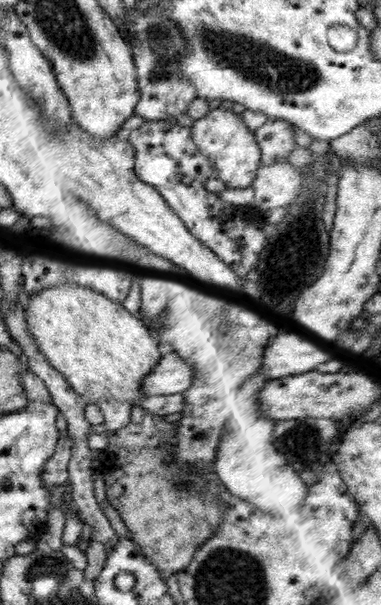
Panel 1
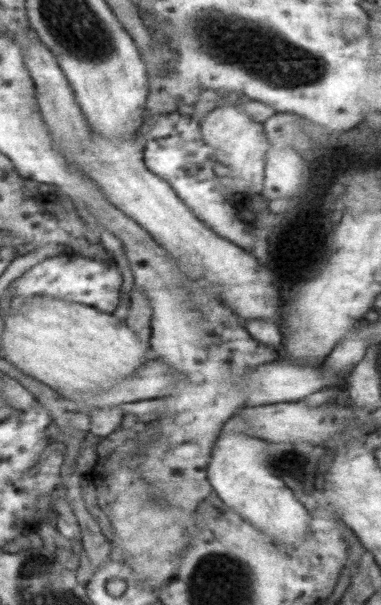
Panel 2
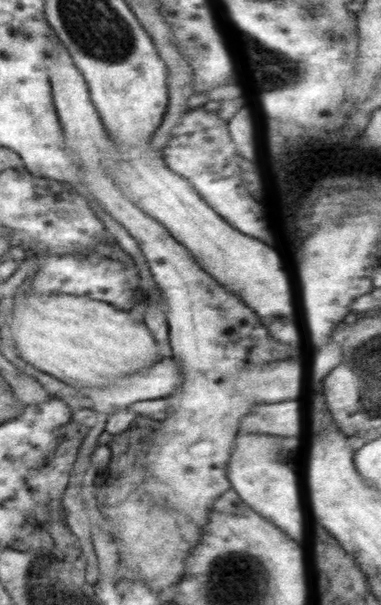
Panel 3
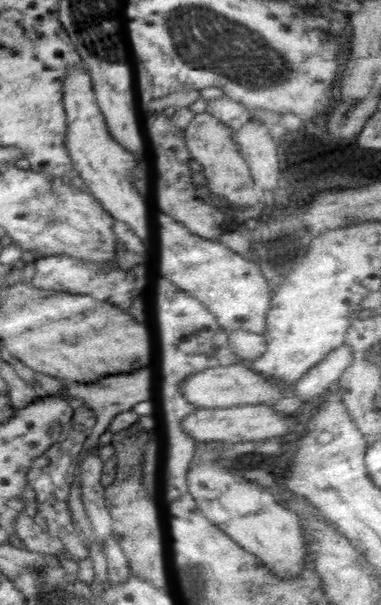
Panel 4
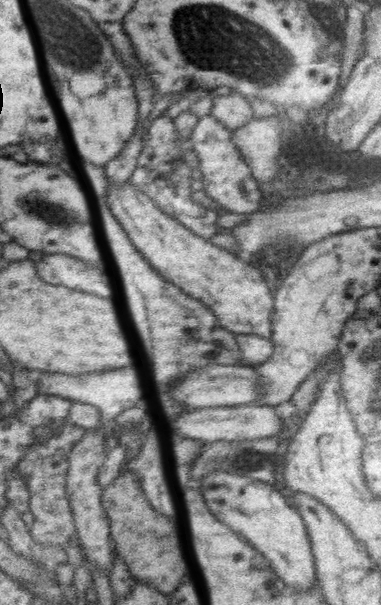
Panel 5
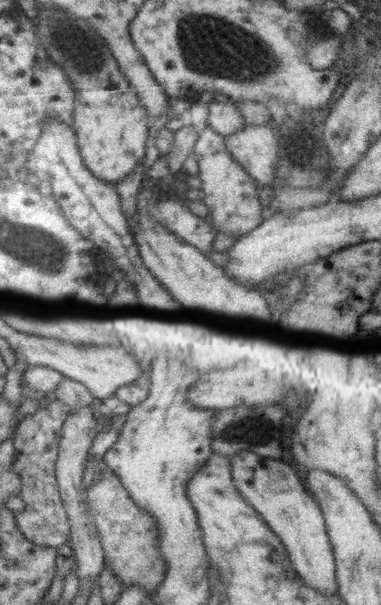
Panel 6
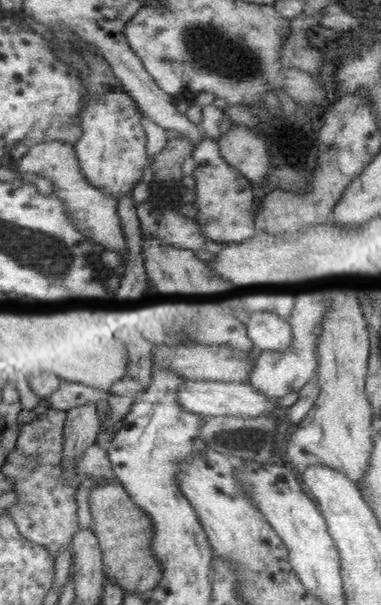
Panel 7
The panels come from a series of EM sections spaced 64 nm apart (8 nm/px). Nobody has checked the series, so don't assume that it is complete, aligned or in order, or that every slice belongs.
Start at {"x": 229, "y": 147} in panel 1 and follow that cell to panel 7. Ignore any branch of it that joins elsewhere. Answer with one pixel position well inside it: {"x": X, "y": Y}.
{"x": 226, "y": 202}

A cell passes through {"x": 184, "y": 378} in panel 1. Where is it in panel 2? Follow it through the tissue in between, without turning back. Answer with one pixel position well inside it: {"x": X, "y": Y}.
{"x": 155, "y": 380}

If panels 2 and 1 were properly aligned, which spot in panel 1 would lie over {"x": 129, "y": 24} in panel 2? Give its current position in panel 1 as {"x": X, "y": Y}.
{"x": 121, "y": 28}

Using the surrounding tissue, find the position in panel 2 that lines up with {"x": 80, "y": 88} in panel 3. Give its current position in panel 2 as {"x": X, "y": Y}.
{"x": 64, "y": 90}

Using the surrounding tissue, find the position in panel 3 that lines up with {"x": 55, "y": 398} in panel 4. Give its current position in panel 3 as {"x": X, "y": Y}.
{"x": 55, "y": 398}

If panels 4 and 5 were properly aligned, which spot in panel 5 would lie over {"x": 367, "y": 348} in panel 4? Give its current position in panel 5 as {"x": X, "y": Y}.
{"x": 363, "y": 350}

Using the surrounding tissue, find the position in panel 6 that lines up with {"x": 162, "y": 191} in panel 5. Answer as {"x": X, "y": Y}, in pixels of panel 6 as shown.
{"x": 169, "y": 204}

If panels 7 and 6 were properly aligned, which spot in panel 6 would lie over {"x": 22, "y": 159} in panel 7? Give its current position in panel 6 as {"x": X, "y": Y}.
{"x": 23, "y": 155}

